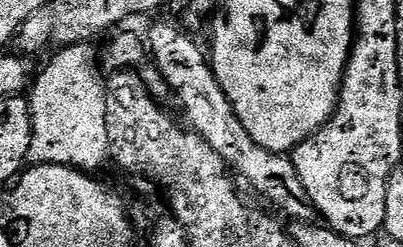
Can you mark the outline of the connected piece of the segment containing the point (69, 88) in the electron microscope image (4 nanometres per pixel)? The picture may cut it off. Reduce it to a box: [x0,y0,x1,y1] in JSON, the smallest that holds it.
[29,43,110,170]

